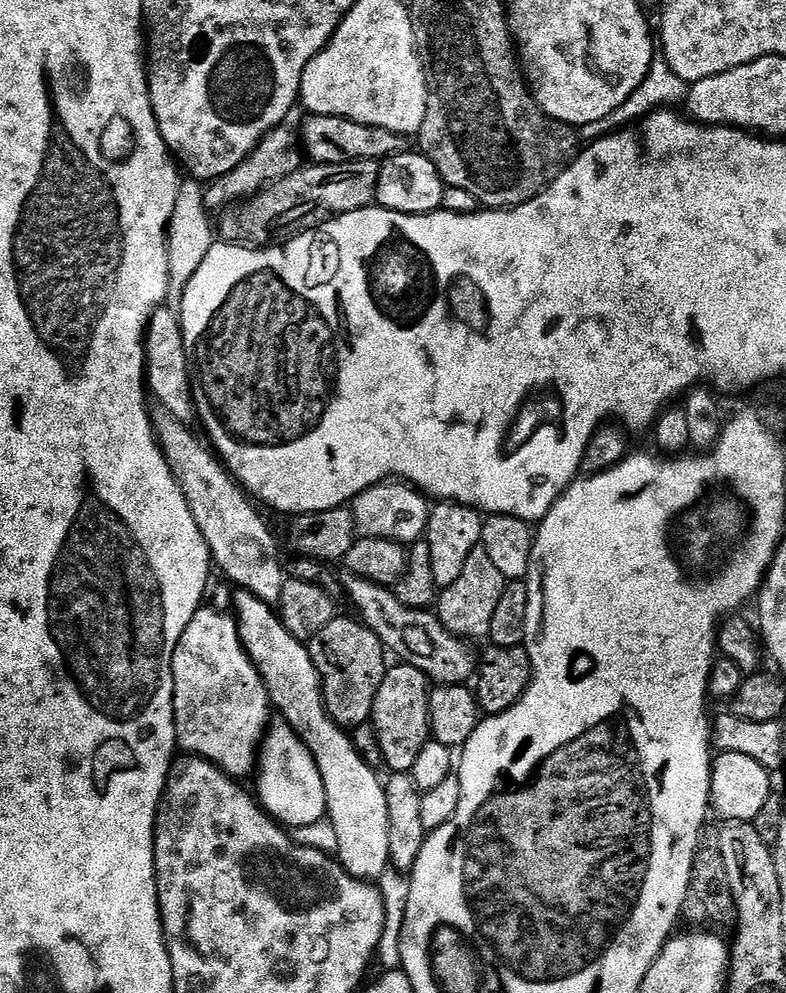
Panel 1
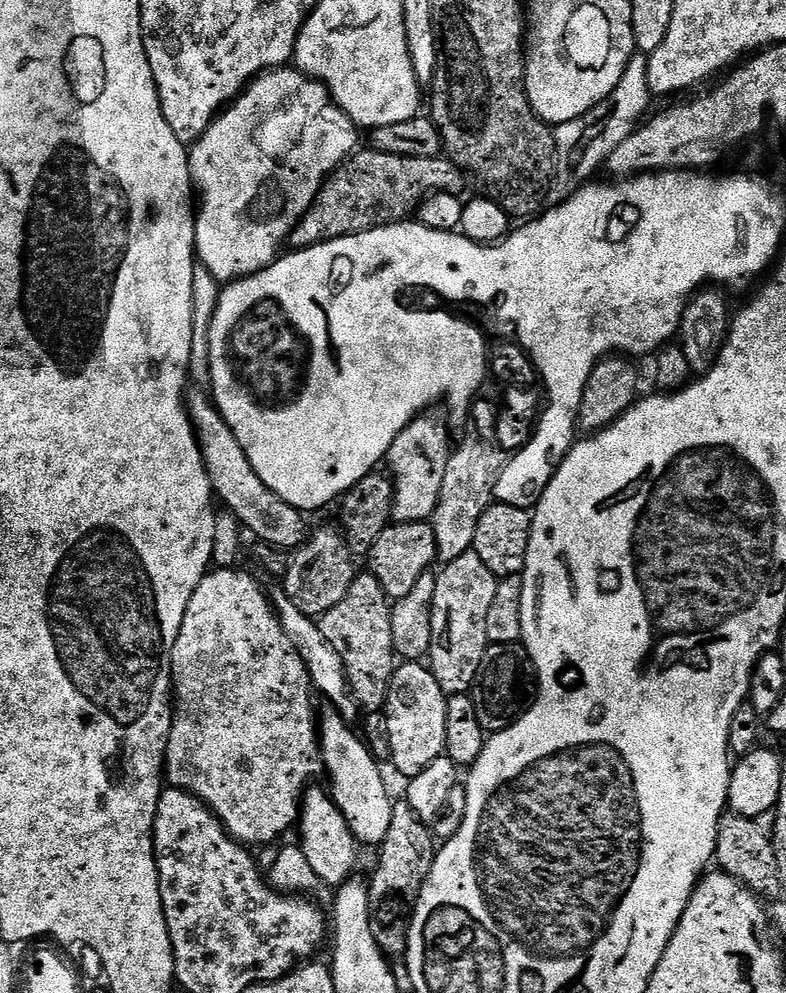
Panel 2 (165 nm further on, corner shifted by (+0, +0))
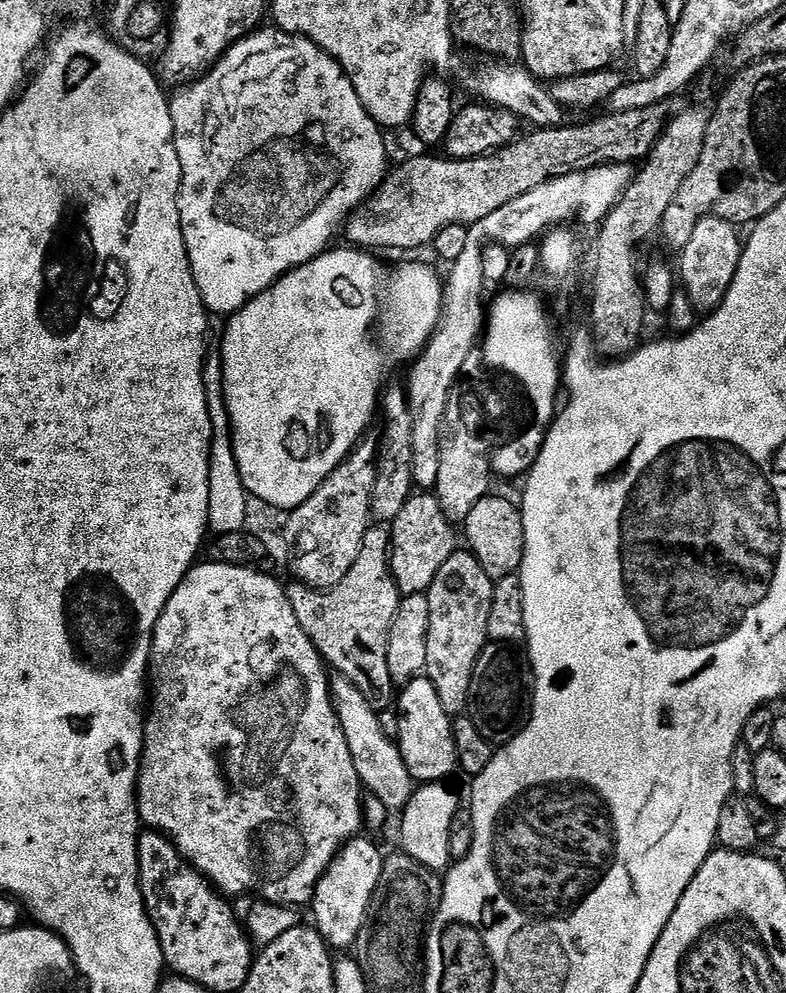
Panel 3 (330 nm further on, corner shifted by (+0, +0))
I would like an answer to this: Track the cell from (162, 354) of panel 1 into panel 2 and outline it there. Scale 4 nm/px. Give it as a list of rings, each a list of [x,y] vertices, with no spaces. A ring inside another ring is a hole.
[[[204,390],[192,391],[186,396],[188,417],[192,420],[193,434],[196,436],[215,499],[219,503],[221,500],[229,508],[227,511],[235,517],[239,527],[244,530],[249,528],[257,536],[255,539],[259,543],[283,550],[301,547],[310,528],[304,525],[305,517],[300,509],[278,498],[278,494],[274,494],[274,490],[270,490],[262,482],[262,478],[258,478],[258,474],[250,466],[250,460],[246,458],[246,450],[242,450],[242,442],[238,442],[234,430],[230,430],[226,418],[222,418],[222,414],[216,409],[211,395]]]

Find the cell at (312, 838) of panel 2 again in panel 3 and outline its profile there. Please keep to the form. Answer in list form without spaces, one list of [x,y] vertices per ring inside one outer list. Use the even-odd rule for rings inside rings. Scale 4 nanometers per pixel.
[[[353,838],[340,849],[332,864],[324,871],[324,876],[316,883],[316,891],[312,894],[310,911],[314,926],[328,943],[329,949],[349,948],[355,945],[368,917],[368,909],[372,907],[372,899],[376,897],[376,888],[382,878],[382,870],[386,859],[370,841],[365,838]]]

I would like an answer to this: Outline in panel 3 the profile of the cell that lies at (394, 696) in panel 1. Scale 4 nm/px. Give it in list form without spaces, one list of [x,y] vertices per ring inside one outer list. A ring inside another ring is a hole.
[[[421,674],[409,684],[403,685],[398,692],[398,704],[400,700],[400,738],[398,745],[402,758],[412,778],[416,782],[444,782],[447,776],[457,775],[458,765],[456,763],[456,743],[454,742],[454,720],[442,706],[442,698],[438,698],[438,690],[433,686],[427,675]]]

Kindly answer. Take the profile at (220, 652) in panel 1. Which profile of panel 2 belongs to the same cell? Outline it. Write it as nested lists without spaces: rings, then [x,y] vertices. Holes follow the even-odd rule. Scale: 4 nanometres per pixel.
[[[231,568],[209,571],[202,582],[194,590],[190,598],[190,606],[186,606],[186,614],[182,618],[182,630],[174,642],[172,651],[172,690],[174,693],[174,711],[172,725],[168,735],[168,745],[164,751],[164,771],[167,783],[174,788],[181,788],[191,796],[197,796],[206,804],[224,824],[226,831],[245,846],[252,844],[272,844],[279,836],[297,827],[304,793],[308,791],[316,775],[321,775],[322,761],[320,743],[318,741],[318,712],[312,709],[314,689],[308,670],[302,658],[295,652],[290,639],[283,633],[280,620],[273,605],[268,605],[264,592],[244,572]]]

